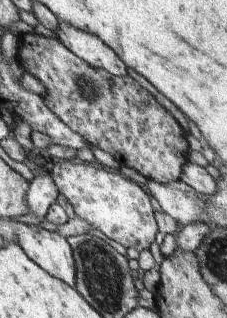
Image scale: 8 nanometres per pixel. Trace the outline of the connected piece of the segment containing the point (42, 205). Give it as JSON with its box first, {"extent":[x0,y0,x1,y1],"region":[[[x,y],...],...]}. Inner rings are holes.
{"extent":[27,167,60,217],"region":[[[38,167],[34,170],[34,173],[35,177],[30,181],[27,203],[30,207],[30,213],[39,215],[39,217],[46,217],[48,207],[51,207],[51,204],[57,201],[60,191],[53,181],[50,171]]]}

